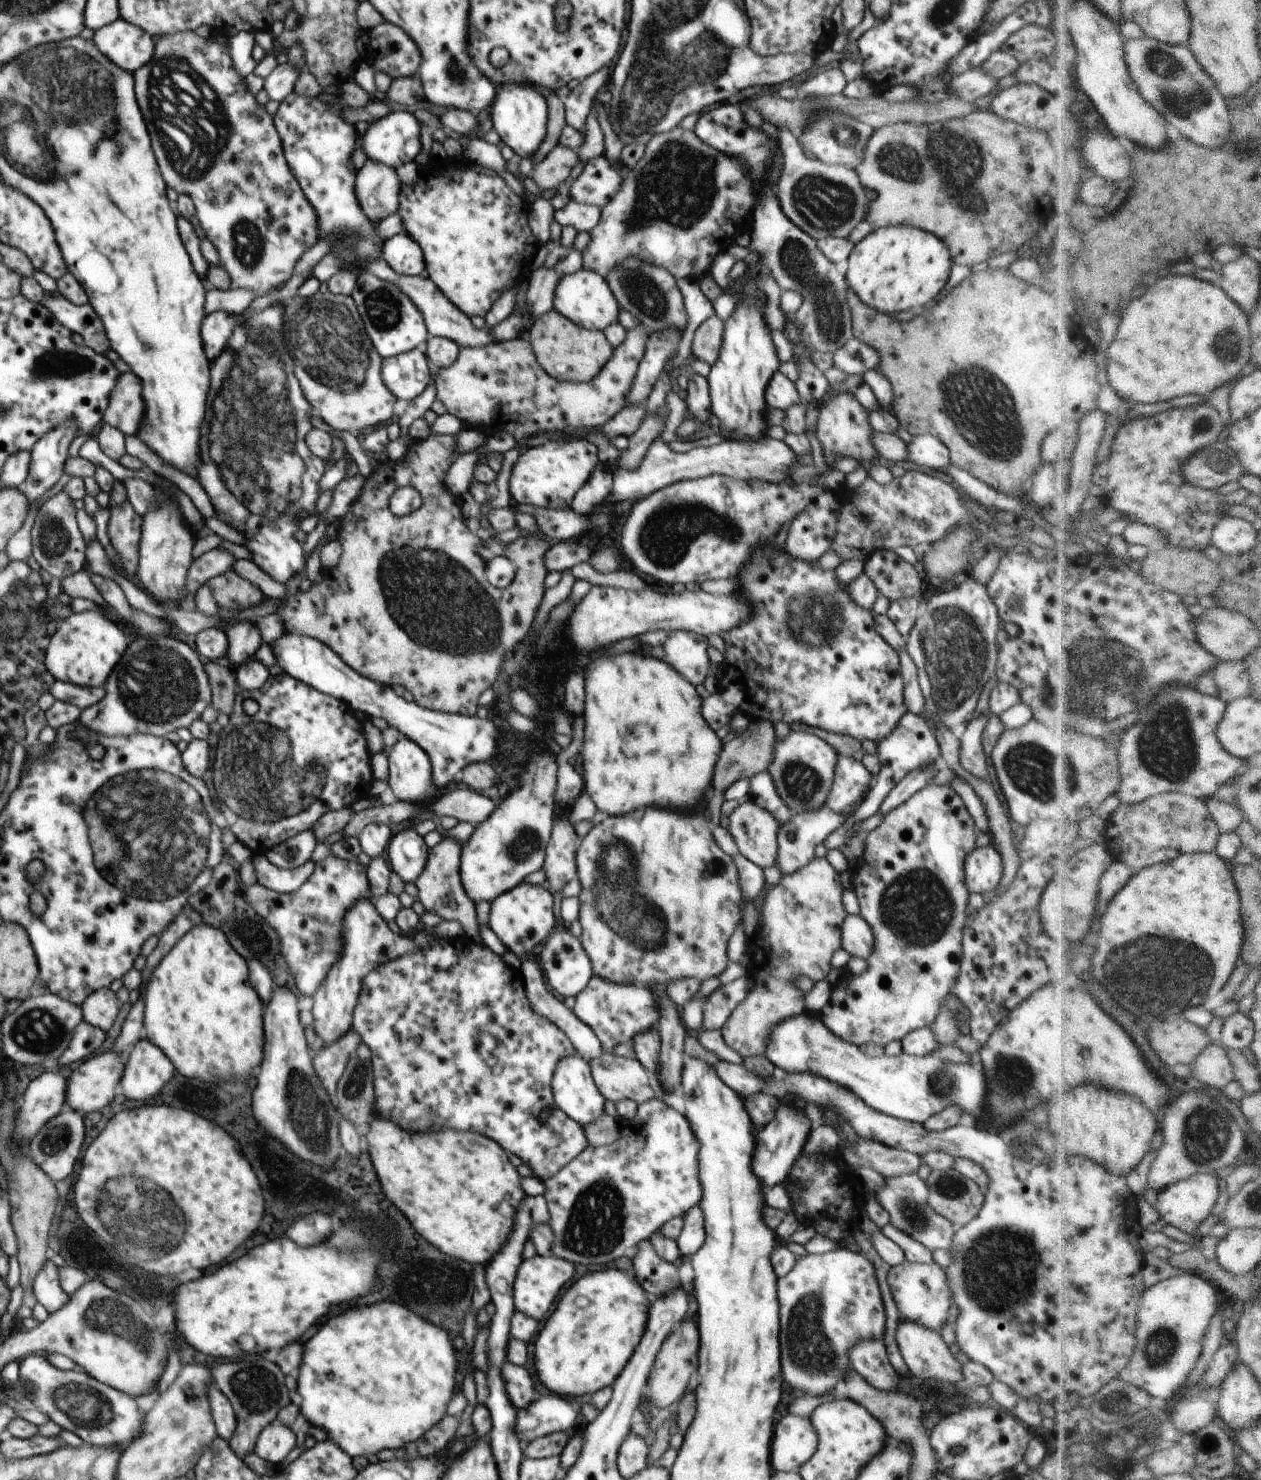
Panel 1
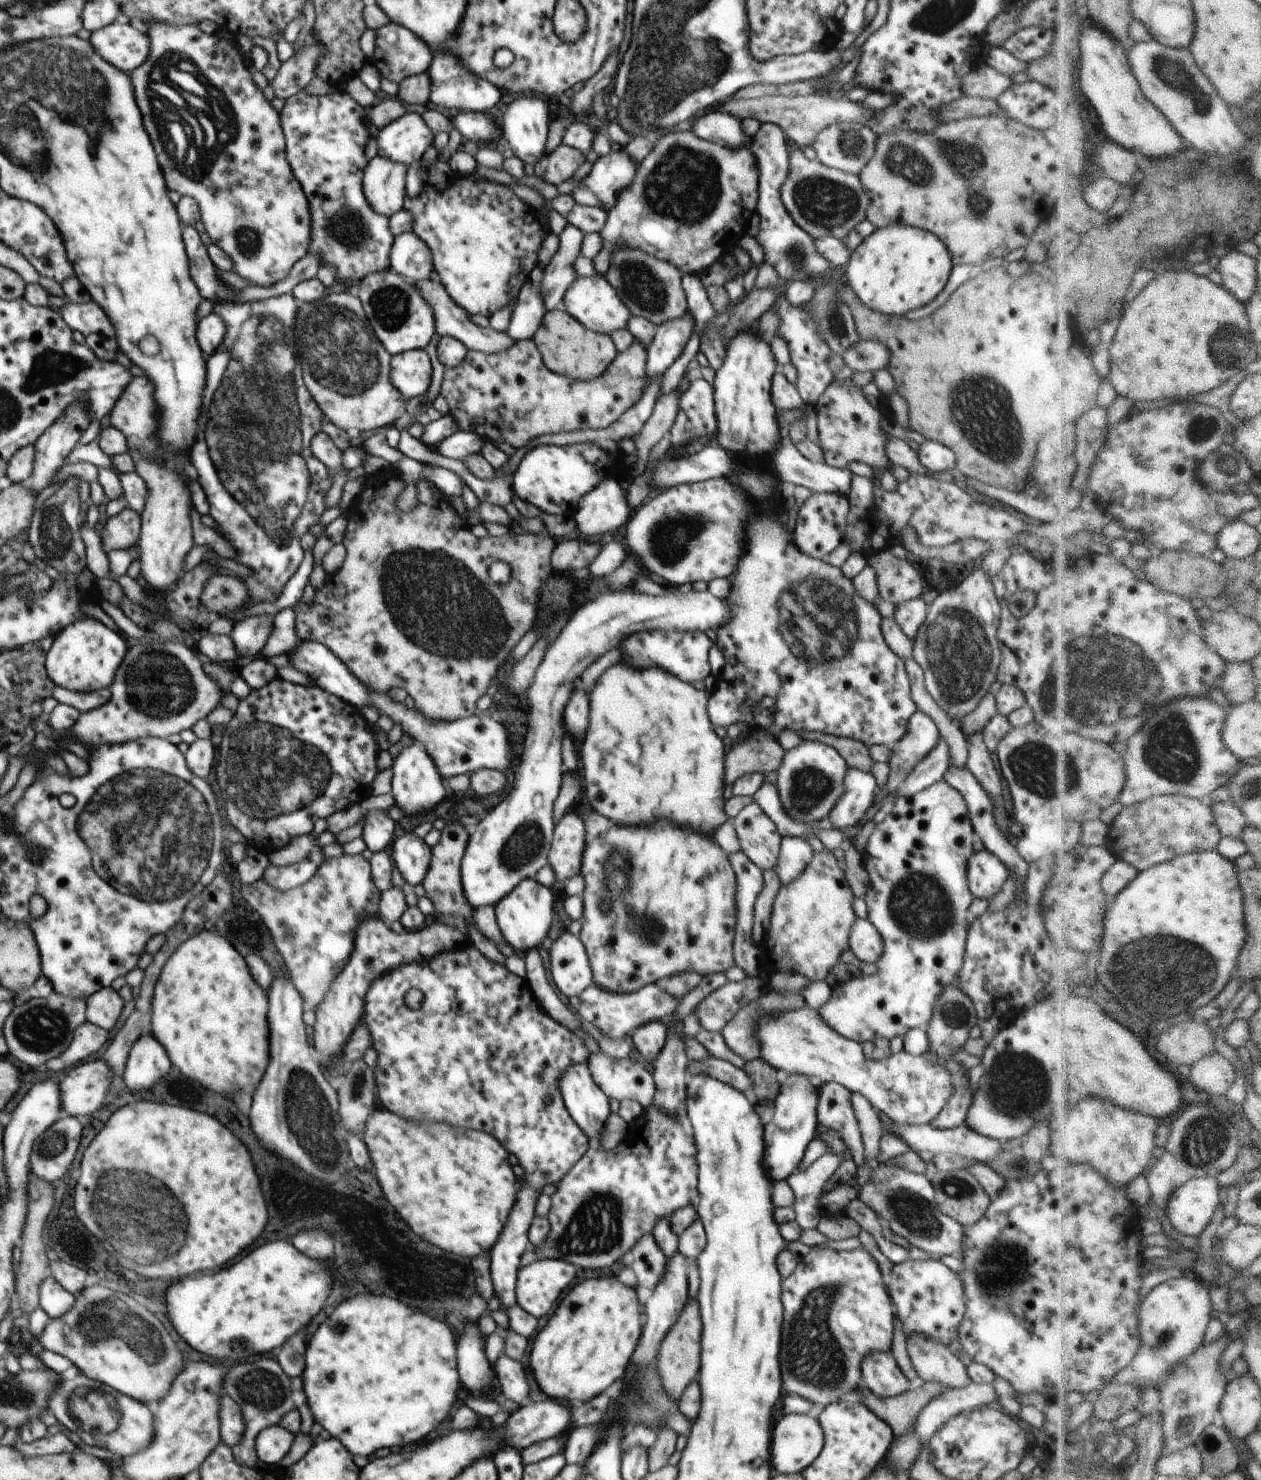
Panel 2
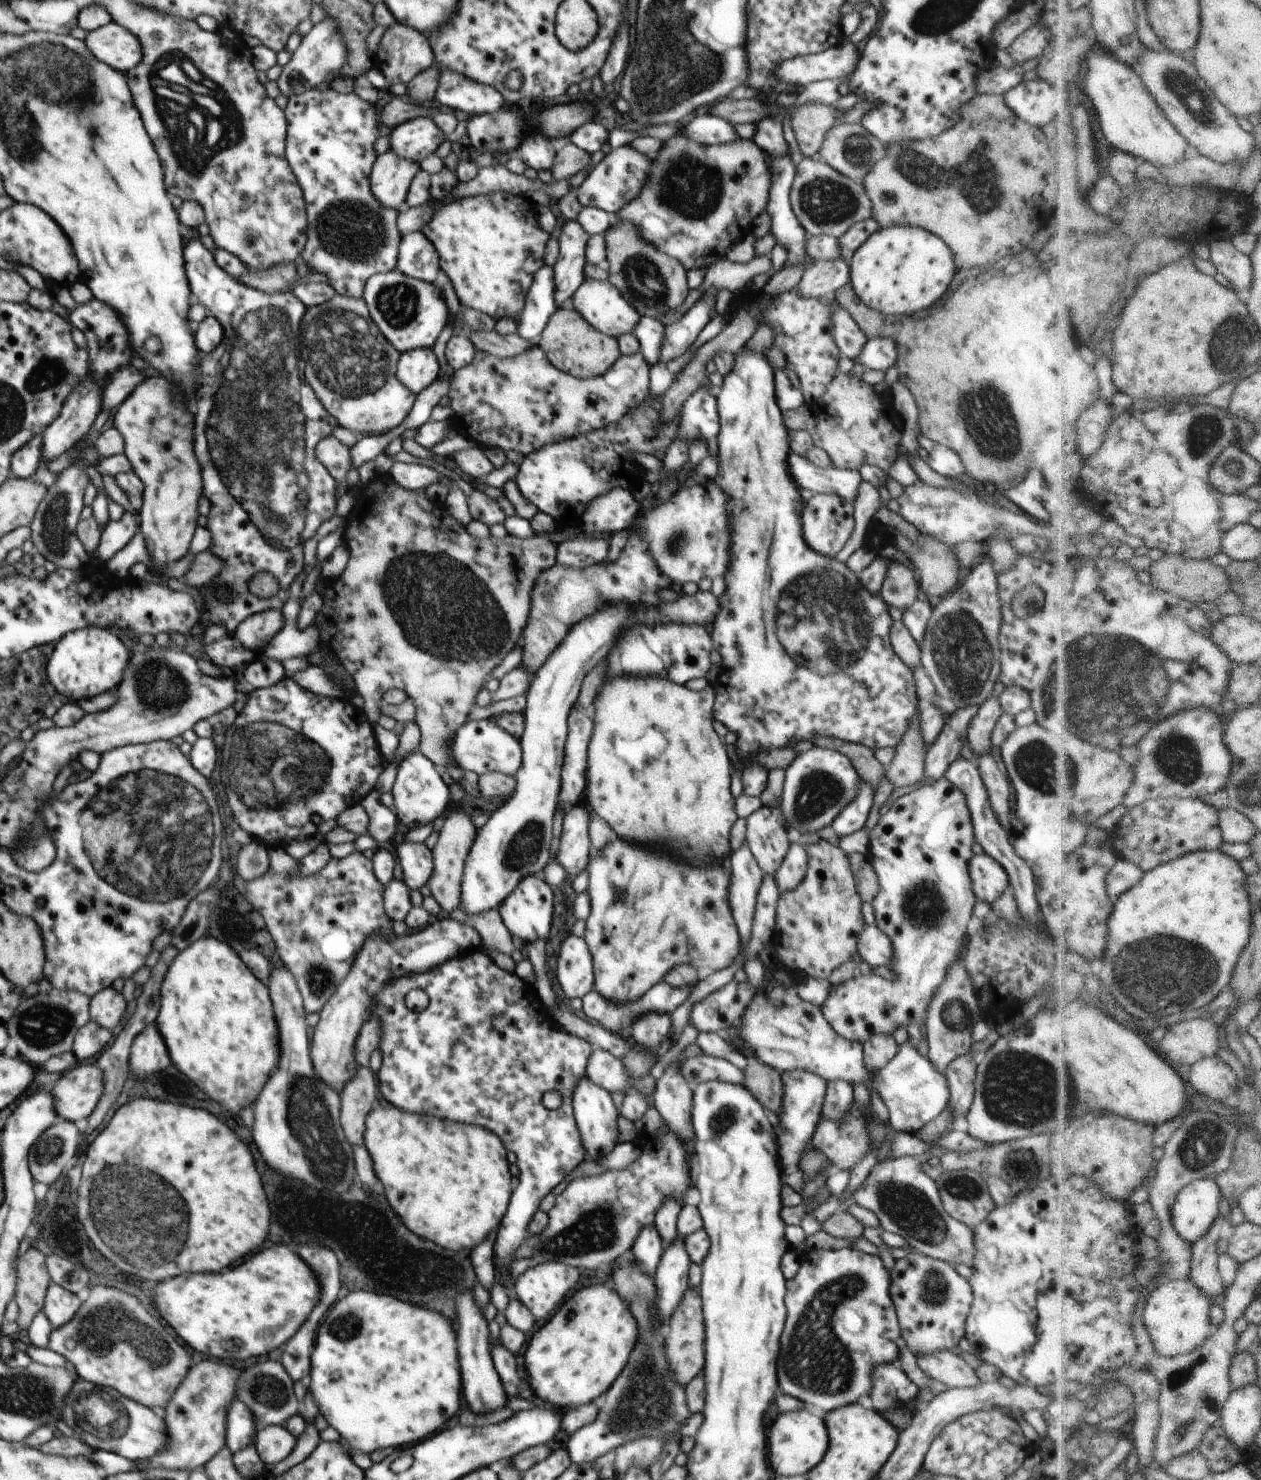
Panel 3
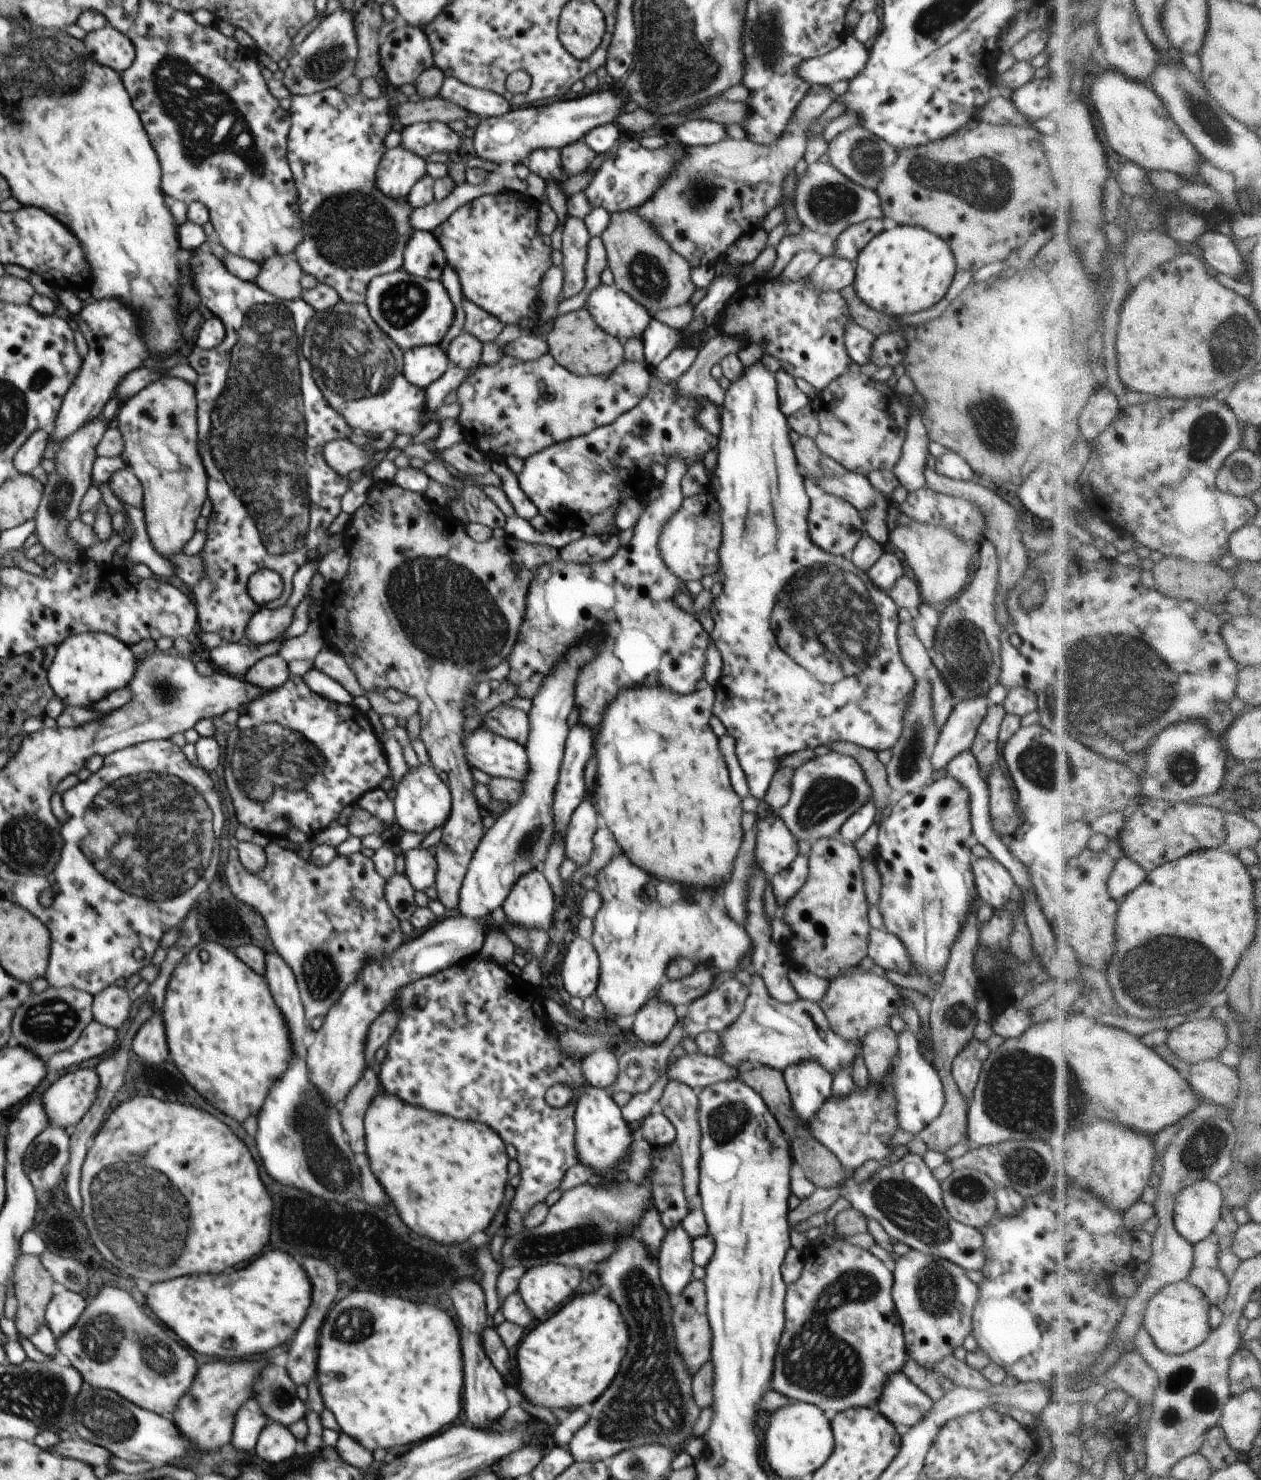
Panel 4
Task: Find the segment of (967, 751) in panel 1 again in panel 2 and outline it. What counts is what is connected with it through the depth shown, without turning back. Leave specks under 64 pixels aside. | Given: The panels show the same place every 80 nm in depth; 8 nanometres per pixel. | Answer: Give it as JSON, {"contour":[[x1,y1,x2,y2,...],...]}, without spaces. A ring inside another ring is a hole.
{"contour":[[976,733,971,737,966,737,969,756,966,766,970,772,978,779,978,782,984,787,992,802,1004,804,1002,794,1002,774,996,770,994,762,990,757,990,751,985,745,983,734]]}

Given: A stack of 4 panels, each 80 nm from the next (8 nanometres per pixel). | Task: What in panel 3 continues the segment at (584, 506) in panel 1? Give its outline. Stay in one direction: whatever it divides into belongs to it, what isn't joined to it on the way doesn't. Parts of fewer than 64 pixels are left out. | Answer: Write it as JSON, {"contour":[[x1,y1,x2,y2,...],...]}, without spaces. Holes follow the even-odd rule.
{"contour":[[618,486,609,493,600,494,589,503,582,518,584,535,612,535,620,530,630,530,642,509,630,487]]}

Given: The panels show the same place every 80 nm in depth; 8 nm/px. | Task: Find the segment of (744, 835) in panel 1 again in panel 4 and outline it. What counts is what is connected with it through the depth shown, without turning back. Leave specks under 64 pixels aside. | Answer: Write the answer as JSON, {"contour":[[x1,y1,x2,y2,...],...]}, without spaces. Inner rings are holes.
{"contour":[[776,814,758,819,755,825,755,862,771,879,775,874,788,868,799,855,799,843]]}

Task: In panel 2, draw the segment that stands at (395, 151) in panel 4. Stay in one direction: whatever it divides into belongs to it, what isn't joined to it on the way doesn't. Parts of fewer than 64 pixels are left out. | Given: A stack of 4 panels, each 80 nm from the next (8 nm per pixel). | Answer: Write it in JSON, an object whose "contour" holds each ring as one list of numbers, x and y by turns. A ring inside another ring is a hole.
{"contour":[[380,155,369,160,362,186,373,211,391,217,403,208,407,197,407,166]]}

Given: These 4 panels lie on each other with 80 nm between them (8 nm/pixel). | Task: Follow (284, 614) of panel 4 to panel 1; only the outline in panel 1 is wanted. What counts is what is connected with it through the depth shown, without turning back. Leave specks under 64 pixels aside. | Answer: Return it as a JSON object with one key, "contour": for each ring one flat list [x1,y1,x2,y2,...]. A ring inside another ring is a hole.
{"contour":[[240,621,224,630,229,642,227,658,235,668,254,658,263,645,261,632,252,621]]}

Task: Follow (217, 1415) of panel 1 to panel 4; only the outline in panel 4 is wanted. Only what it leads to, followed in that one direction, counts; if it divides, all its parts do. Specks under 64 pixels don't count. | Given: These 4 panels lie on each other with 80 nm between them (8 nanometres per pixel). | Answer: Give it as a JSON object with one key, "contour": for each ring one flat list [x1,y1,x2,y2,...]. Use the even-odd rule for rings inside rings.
{"contour":[[248,1399,235,1414,230,1444,238,1450,254,1453,254,1449,268,1418,256,1399]]}

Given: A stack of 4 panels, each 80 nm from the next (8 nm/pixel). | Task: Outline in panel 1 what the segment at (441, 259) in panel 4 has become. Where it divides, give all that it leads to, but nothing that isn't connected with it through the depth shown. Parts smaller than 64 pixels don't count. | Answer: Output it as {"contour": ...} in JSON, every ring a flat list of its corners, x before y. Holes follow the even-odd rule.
{"contour":[[406,232,398,233,383,242,382,257,402,277,426,274,424,253,420,245]]}

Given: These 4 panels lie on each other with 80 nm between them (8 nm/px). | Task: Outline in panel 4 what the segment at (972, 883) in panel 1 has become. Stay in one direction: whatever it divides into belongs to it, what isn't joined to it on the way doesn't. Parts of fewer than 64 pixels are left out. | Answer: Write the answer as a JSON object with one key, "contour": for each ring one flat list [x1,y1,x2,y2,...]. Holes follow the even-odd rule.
{"contour":[[994,857,974,858,971,863,978,897,993,909,1002,908,1010,899,1014,879]]}

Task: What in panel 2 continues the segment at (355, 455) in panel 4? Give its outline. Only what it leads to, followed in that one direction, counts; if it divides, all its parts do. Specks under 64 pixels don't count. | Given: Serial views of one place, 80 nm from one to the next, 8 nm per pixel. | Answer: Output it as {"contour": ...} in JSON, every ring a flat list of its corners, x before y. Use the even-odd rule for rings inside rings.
{"contour":[[322,431,315,435,310,445,313,455,329,470,332,486,326,493,327,508,338,505,344,492,347,471,343,465,343,450,338,448,330,436]]}

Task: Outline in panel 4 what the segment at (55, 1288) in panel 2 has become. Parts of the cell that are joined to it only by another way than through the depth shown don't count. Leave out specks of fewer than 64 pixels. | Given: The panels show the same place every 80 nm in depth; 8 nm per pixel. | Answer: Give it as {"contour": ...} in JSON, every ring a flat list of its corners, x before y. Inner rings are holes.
{"contour":[[71,1290,54,1295,46,1307,45,1324,56,1339,61,1339,76,1324,87,1305,88,1299]]}

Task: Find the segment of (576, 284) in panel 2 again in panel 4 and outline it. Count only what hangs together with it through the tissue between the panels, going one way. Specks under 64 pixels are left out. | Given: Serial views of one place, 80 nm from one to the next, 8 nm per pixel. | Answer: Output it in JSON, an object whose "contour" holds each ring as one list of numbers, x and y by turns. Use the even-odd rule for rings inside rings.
{"contour":[[601,284,590,293,585,304,596,324,608,334,626,342,640,339,653,316,615,284]]}

